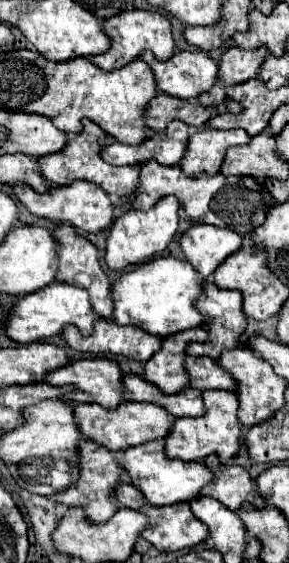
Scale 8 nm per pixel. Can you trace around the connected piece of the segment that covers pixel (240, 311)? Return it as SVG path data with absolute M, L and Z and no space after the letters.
M206 281L206 295L202 295L196 305L208 317L206 327L208 327L210 339L206 343L190 343L188 349L186 349L186 353L188 355L194 355L194 357L206 355L206 357L218 359L224 349L236 349L238 343L240 343L240 337L246 331L246 323L248 323L246 321L246 315L244 315L244 295L240 291L218 289L214 283Z

